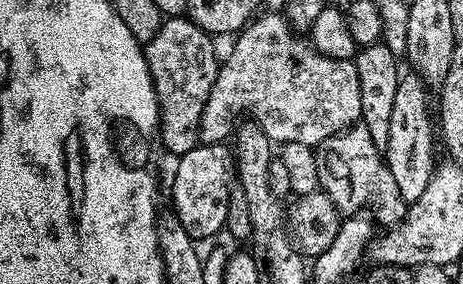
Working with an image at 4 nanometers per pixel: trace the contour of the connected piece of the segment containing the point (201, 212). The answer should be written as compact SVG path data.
M198 144L192 151L177 158L178 166L174 169L174 209L173 216L193 238L219 236L218 232L226 225L230 217L230 200L236 197L235 150L229 144Z

